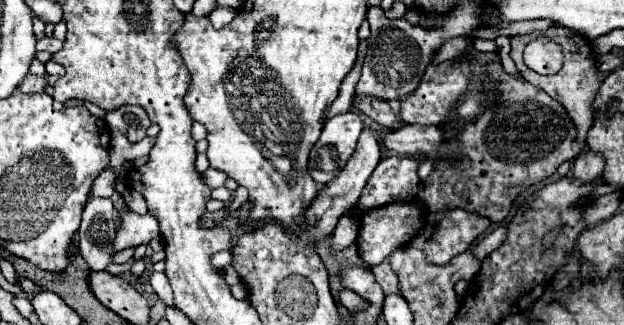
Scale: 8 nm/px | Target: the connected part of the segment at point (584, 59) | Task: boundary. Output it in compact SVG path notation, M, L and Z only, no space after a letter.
M561 28L561 36L559 36L559 44L563 46L563 68L555 74L555 77L544 76L543 74L535 74L525 62L523 62L523 50L525 44L529 42L529 36L513 36L511 38L511 58L517 64L519 72L523 74L523 78L537 86L539 90L543 90L545 94L549 94L551 98L555 98L569 114L569 118L575 122L577 128L577 142L585 146L585 136L589 132L589 128L593 126L593 114L591 114L591 98L595 98L595 90L599 88L599 76L597 76L597 64L593 62L593 44L591 40L575 34L573 30Z

